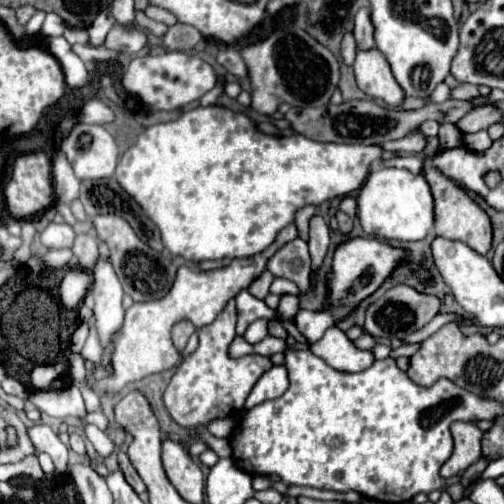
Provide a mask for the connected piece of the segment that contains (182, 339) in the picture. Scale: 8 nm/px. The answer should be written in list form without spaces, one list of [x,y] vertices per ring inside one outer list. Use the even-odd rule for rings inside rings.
[[[180,321],[180,323],[174,325],[174,329],[172,329],[172,341],[174,341],[174,347],[176,347],[178,351],[184,351],[184,347],[186,347],[186,343],[188,343],[188,337],[192,335],[194,329],[196,329],[196,327],[194,327],[190,321]]]

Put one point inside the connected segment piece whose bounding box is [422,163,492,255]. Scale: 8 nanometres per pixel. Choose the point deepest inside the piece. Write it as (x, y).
(457, 217)

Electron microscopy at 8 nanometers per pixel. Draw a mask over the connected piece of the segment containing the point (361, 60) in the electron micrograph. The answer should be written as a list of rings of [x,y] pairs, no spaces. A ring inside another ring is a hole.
[[[372,47],[368,51],[358,51],[354,61],[354,75],[358,87],[368,93],[372,99],[382,101],[390,107],[398,107],[404,91],[396,83],[390,65],[380,49]]]

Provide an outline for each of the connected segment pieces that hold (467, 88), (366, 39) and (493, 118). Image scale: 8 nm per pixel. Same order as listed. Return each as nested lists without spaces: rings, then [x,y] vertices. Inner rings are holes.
[[[458,85],[456,89],[452,89],[454,99],[470,99],[476,95],[478,95],[478,89],[474,85]]]
[[[364,7],[356,13],[354,35],[356,35],[358,49],[368,49],[374,45],[374,25],[370,21],[370,7]]]
[[[480,105],[472,109],[466,117],[458,121],[458,127],[462,133],[474,133],[480,129],[488,129],[492,123],[502,121],[502,111],[496,105]]]

